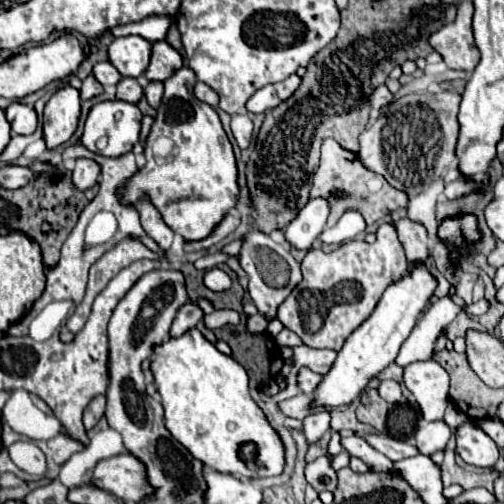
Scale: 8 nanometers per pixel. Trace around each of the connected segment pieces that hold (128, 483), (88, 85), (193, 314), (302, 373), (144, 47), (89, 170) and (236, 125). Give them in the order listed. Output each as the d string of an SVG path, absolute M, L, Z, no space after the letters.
M129 453L99 461L93 467L89 483L115 495L117 499L135 503L139 503L139 499L151 491L151 487L147 487L147 475L143 475L143 463Z
M93 75L85 77L85 81L83 81L83 85L81 85L81 99L85 101L85 99L97 97L97 95L101 95L101 93L103 93L103 85L101 85Z
M187 301L177 311L177 317L175 317L173 325L171 325L171 335L183 335L183 331L189 331L191 327L195 327L201 317L203 317L203 309L197 303Z
M299 369L299 373L297 373L299 389L301 389L305 395L311 395L311 393L313 393L315 385L319 383L319 379L321 379L321 375L317 375L317 373L313 373L313 371L307 371L307 369Z
M139 35L117 37L109 45L109 63L123 77L141 77L149 65L151 43Z
M77 159L75 169L73 169L75 187L79 187L83 191L83 189L89 189L91 185L95 185L97 177L99 177L99 169L101 167L93 159Z
M241 113L241 115L233 115L231 117L231 131L233 131L233 137L237 141L237 145L241 149L247 149L249 143L251 143L251 137L253 137L253 121L247 113Z

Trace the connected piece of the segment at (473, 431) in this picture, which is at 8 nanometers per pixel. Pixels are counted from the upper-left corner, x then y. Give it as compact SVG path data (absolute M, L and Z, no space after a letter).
M471 419L455 429L455 439L457 453L469 465L493 467L499 459L499 447L495 445L495 441Z

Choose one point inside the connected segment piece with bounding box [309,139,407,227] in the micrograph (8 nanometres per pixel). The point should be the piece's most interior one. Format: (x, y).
(340, 178)

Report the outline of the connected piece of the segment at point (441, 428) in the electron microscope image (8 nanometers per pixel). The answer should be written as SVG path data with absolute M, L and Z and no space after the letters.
M427 421L415 433L417 447L423 455L433 455L435 451L445 449L449 437L451 437L451 427L445 421Z

